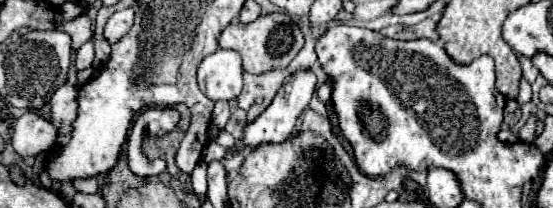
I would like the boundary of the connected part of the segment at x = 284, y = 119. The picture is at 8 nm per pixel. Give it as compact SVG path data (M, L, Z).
M310 69L286 75L286 79L284 79L282 87L278 89L278 93L276 93L274 101L270 103L270 107L254 123L250 123L244 129L244 143L250 145L250 147L256 147L260 143L280 143L280 141L288 139L296 129L298 117L308 107L312 95L314 95L314 89L316 89L316 75Z

